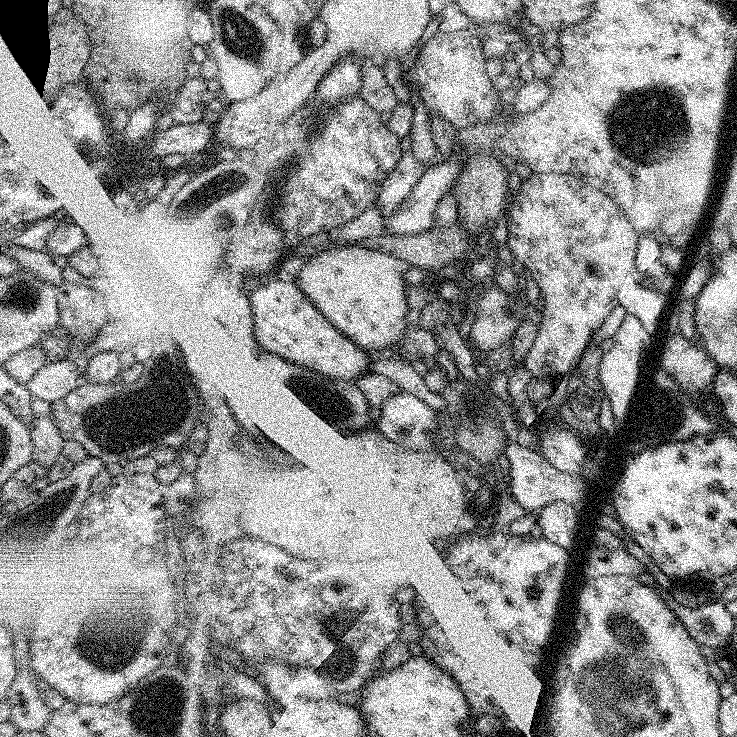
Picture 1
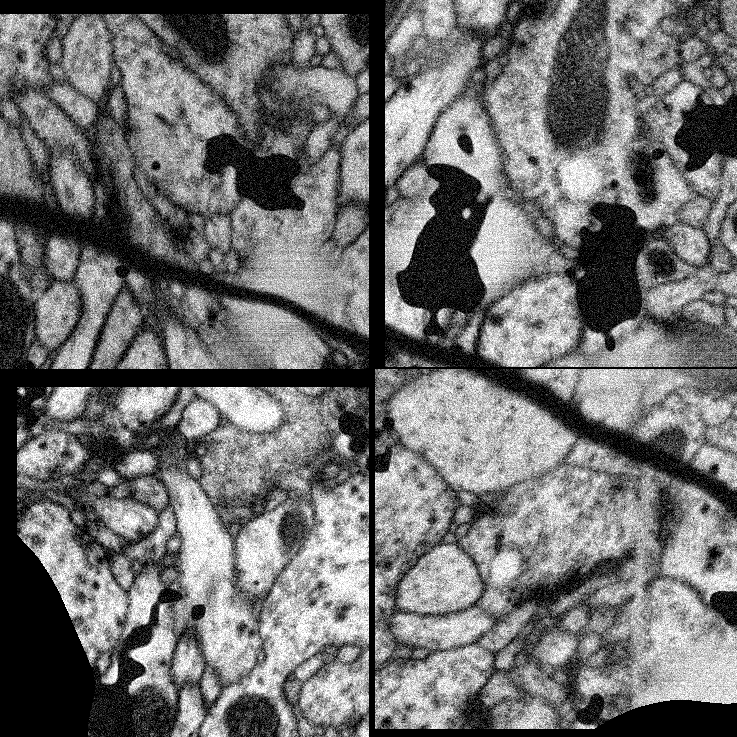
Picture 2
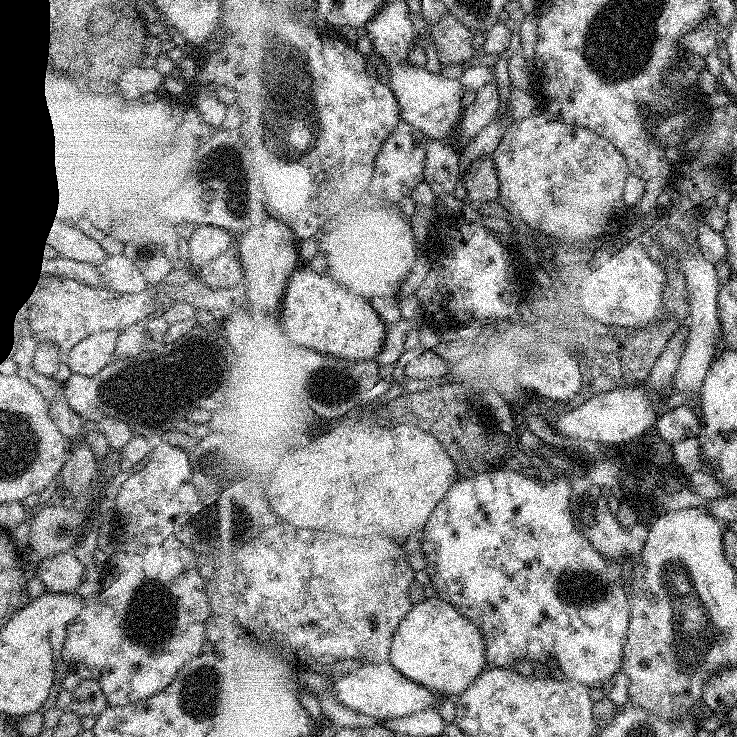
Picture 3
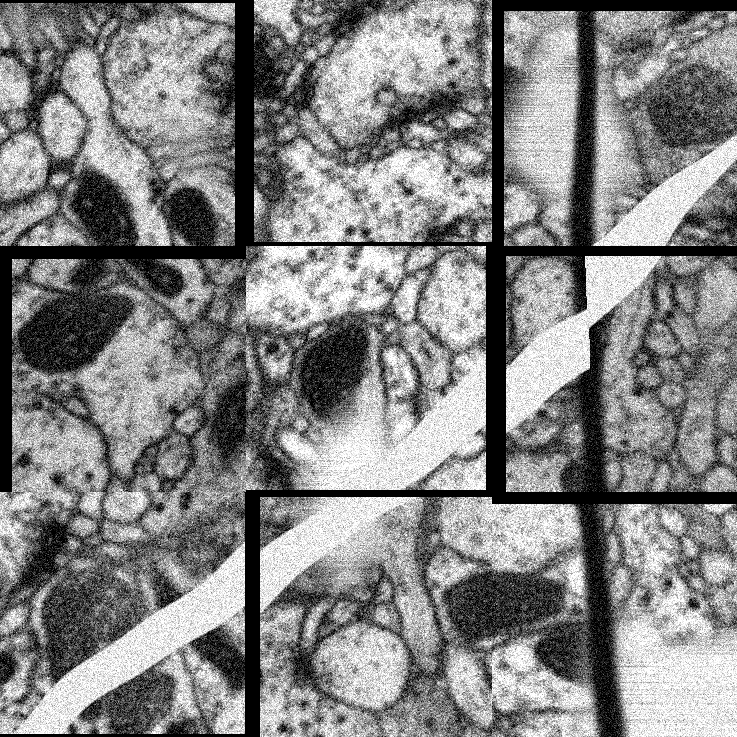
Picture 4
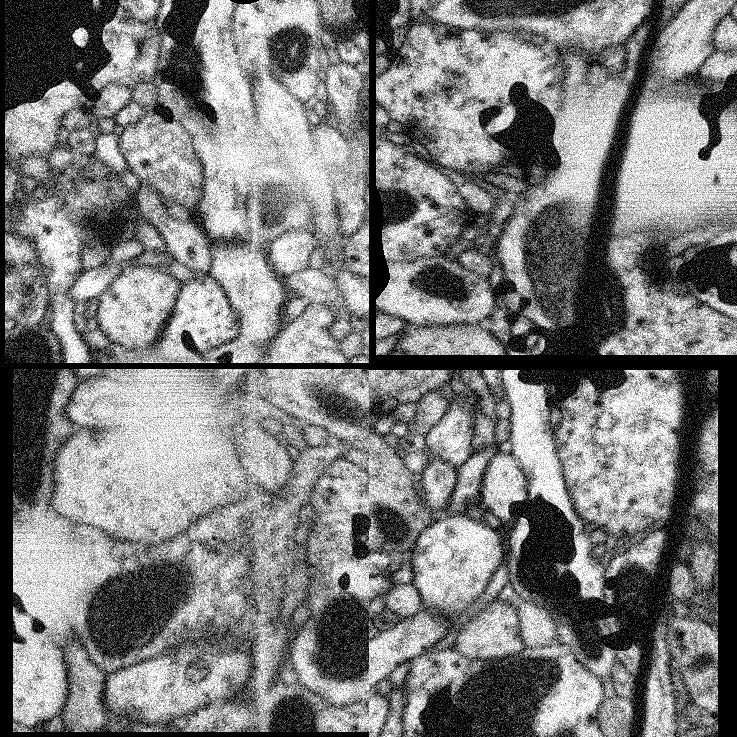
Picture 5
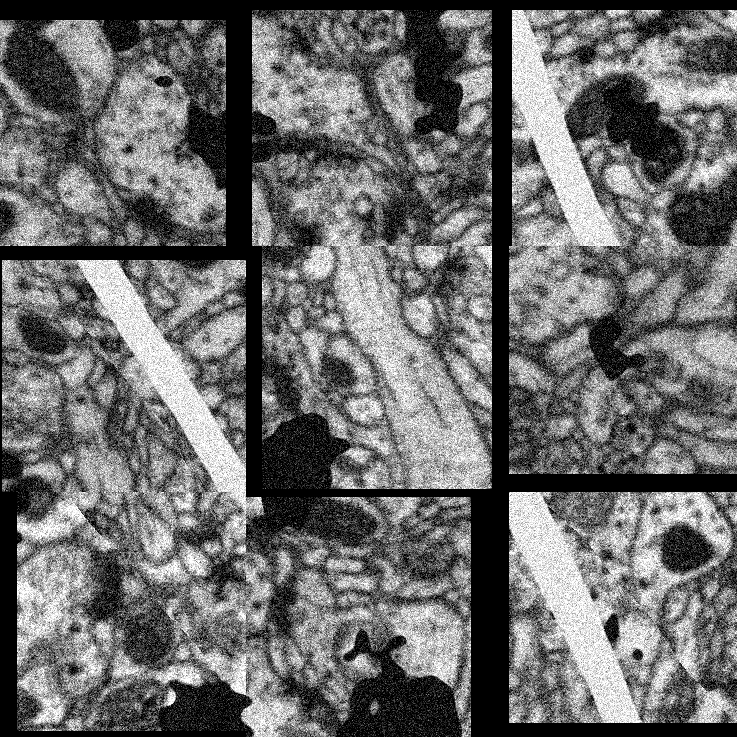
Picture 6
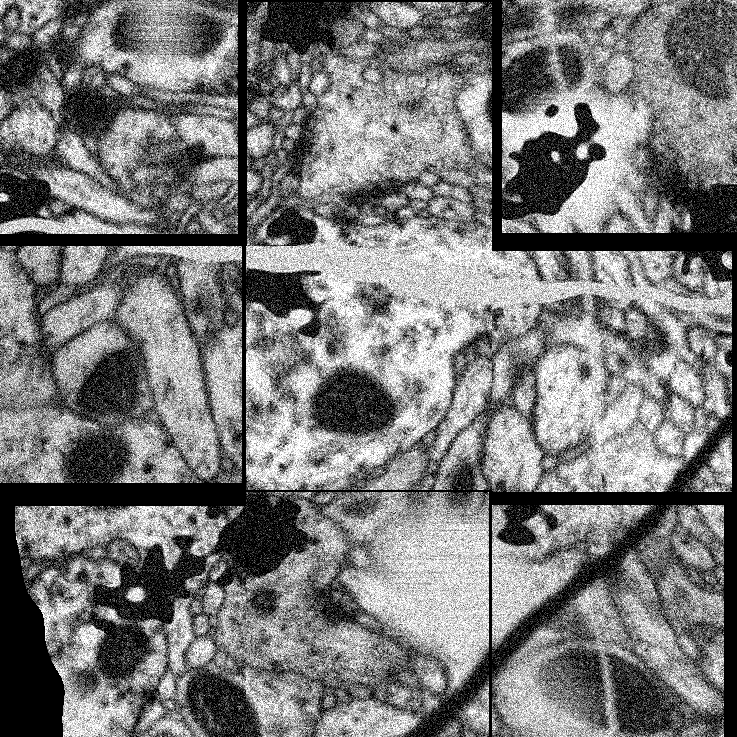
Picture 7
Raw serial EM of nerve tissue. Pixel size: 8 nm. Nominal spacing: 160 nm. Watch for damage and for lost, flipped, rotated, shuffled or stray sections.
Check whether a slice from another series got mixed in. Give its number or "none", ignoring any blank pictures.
6

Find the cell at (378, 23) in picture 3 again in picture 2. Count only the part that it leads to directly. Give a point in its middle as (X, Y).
(392, 137)

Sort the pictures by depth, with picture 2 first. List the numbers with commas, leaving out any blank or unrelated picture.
2, 3, 1, 5, 4, 7

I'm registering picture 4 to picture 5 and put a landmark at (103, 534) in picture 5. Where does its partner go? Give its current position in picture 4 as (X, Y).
(459, 551)

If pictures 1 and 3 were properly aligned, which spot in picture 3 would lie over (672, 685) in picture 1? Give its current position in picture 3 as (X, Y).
(724, 627)

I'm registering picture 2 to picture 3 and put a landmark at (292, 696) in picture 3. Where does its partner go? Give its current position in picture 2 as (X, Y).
(575, 627)

